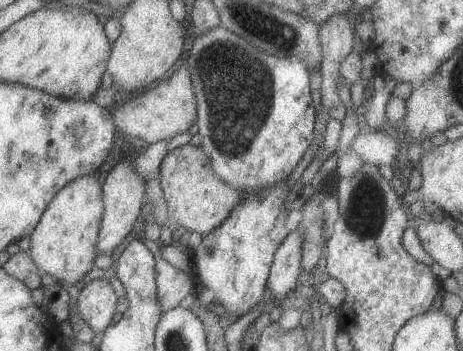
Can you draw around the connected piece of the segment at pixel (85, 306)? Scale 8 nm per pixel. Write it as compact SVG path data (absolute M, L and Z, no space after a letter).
M103 278L92 280L81 290L78 311L95 334L105 332L112 324L118 299L110 281Z

